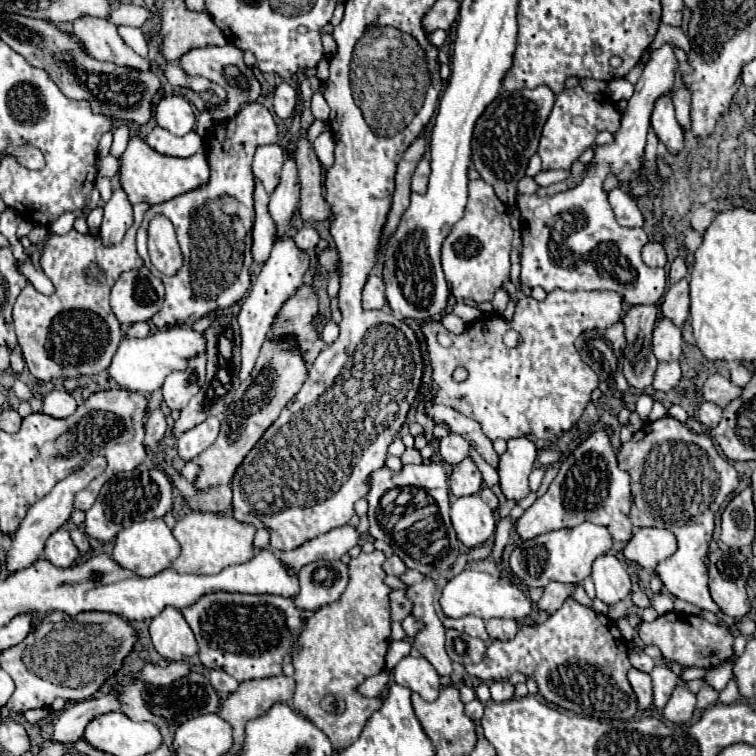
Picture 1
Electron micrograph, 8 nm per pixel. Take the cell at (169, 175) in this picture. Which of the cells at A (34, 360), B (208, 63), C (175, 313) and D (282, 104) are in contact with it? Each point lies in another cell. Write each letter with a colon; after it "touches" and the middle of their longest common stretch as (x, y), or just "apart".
A: touches (141, 202)
B: apart
C: touches (195, 186)
D: apart

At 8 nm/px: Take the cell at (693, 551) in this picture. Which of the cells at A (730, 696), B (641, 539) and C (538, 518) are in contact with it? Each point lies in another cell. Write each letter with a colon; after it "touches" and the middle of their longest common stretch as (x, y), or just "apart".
A: apart
B: touches (670, 532)
C: touches (630, 489)

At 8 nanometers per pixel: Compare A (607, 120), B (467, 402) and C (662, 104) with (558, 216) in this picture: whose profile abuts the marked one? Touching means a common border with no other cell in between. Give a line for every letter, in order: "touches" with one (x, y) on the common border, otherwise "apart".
A: touches (619, 123)
B: touches (588, 291)
C: touches (653, 106)

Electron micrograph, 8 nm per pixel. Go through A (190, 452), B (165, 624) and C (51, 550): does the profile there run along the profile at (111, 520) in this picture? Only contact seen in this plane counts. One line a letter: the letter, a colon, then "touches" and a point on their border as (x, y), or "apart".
A: apart
B: apart
C: apart

